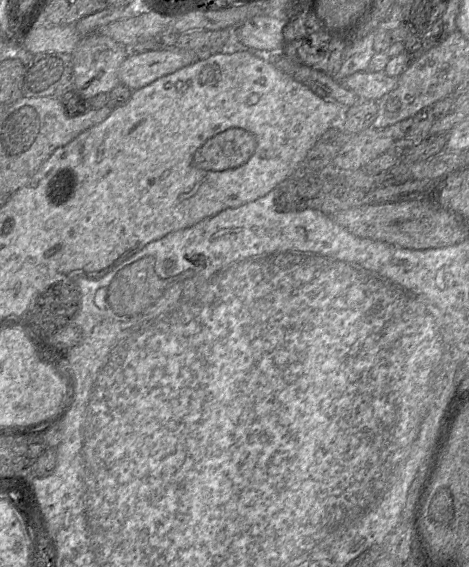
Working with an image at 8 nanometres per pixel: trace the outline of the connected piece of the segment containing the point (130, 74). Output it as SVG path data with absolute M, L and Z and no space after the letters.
M179 48L130 53L119 68L119 81L132 91L138 90L195 61L194 51Z

